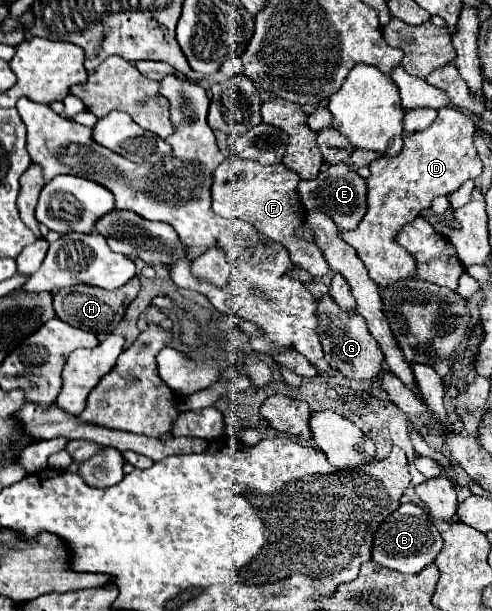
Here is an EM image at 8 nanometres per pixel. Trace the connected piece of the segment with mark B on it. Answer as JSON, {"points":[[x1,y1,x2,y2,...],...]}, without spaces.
{"points":[[400,504,398,510,386,516,386,522,376,532,374,546,372,546,372,560,384,568,402,572,402,574,416,574,424,566,432,564,442,548,442,536,436,530,434,522,428,514,416,504]]}

